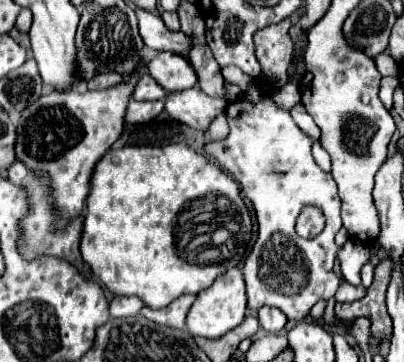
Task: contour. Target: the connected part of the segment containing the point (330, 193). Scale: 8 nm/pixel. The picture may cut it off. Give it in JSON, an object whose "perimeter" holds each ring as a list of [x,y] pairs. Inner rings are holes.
{"perimeter":[[[257,84],[241,100],[227,106],[227,118],[231,126],[229,136],[219,142],[207,142],[205,150],[235,178],[257,212],[259,236],[243,264],[249,308],[275,306],[289,320],[301,322],[313,304],[329,300],[339,288],[339,278],[333,272],[339,250],[333,238],[341,228],[341,202],[335,180],[313,160],[311,138]],[[305,206],[315,206],[325,216],[325,228],[317,238],[309,240],[295,232],[297,216]]]}

